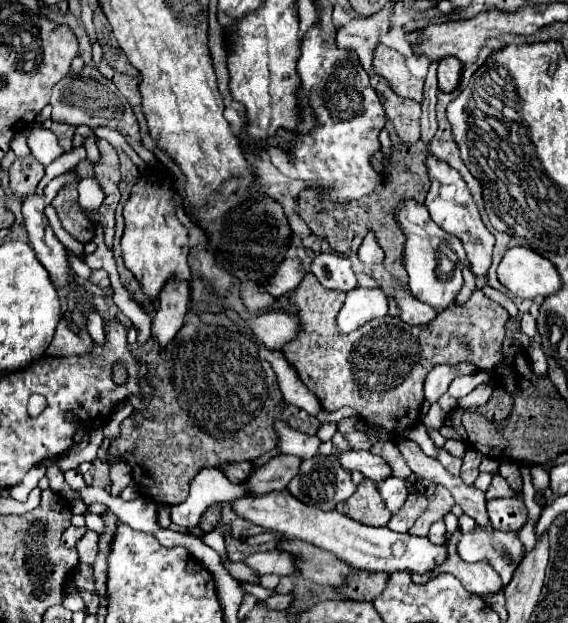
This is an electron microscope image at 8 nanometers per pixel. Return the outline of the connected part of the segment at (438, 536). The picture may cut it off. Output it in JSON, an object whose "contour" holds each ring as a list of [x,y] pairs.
{"contour":[[[436,521],[432,527],[430,527],[430,533],[428,533],[428,539],[434,543],[434,545],[444,545],[446,543],[446,527],[444,527],[444,521]]]}

